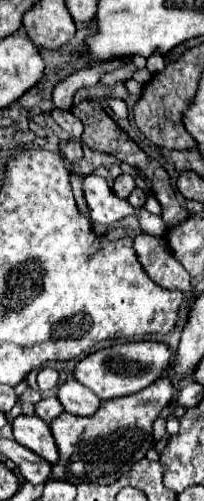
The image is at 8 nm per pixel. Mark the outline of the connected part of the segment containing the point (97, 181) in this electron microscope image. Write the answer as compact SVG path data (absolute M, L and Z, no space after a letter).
M90 174L84 180L84 196L86 196L86 202L88 202L90 220L96 222L96 224L110 226L110 224L116 224L120 218L124 218L128 214L134 214L140 220L140 208L133 208L126 200L120 200L112 192L108 182L100 176Z

